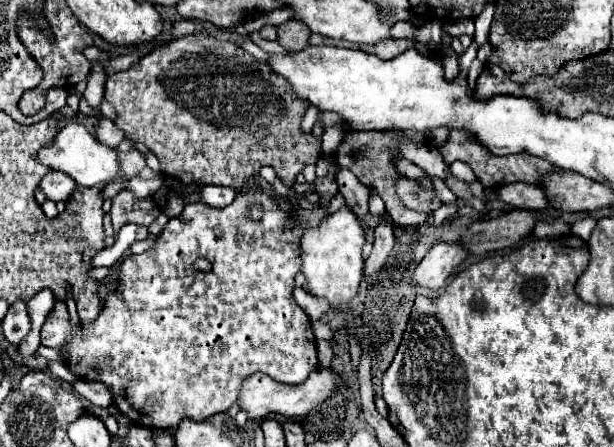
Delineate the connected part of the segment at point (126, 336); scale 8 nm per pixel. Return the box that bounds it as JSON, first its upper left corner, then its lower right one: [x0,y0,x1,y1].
[41,191,317,429]

